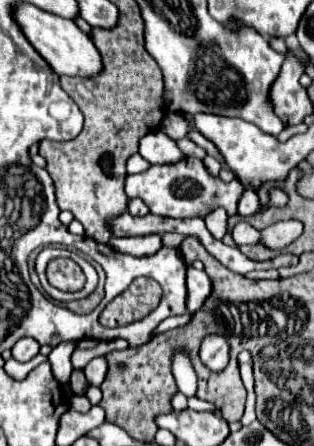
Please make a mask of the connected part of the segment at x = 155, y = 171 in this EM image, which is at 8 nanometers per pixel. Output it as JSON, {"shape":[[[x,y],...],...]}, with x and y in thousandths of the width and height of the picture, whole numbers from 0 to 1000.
{"shape":[[[586,352],[548,370],[478,370],[459,388],[408,392],[395,428],[408,446],[446,442],[490,482],[586,491],[586,487],[650,487],[688,464],[713,464],[726,482],[745,482],[777,417],[758,401],[742,401],[732,410],[675,401],[637,357]]]}

